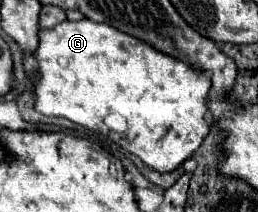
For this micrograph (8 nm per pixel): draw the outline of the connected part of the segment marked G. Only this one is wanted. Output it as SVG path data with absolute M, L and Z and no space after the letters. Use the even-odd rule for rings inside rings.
M82 18L78 22L64 20L54 28L40 28L38 48L32 54L24 54L22 64L26 76L38 76L32 86L34 110L46 116L62 116L84 128L106 134L112 142L138 156L156 172L176 170L202 144L202 132L208 132L206 94L210 90L210 74L192 70L188 64L156 52L146 42L122 34L108 24ZM112 112L126 118L128 132L106 132L104 118Z

